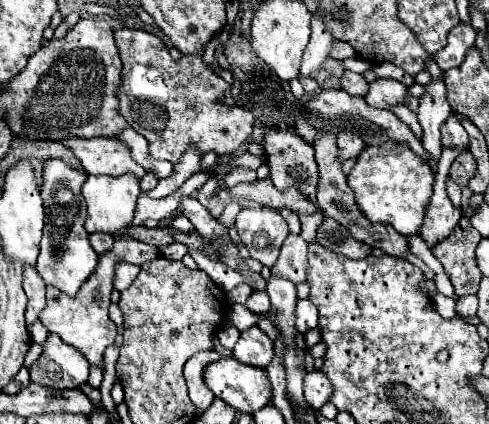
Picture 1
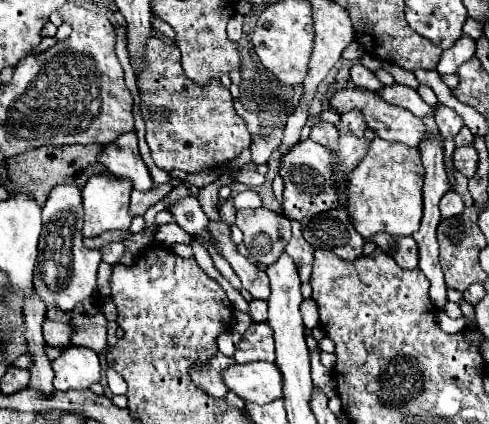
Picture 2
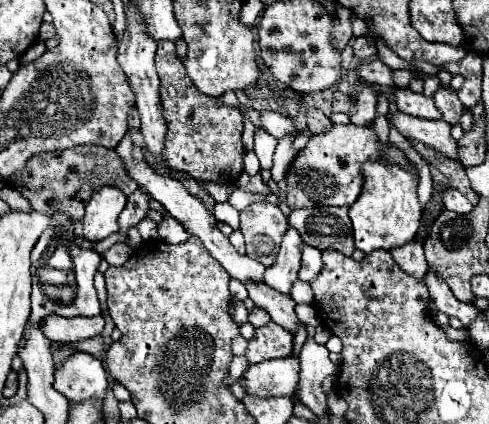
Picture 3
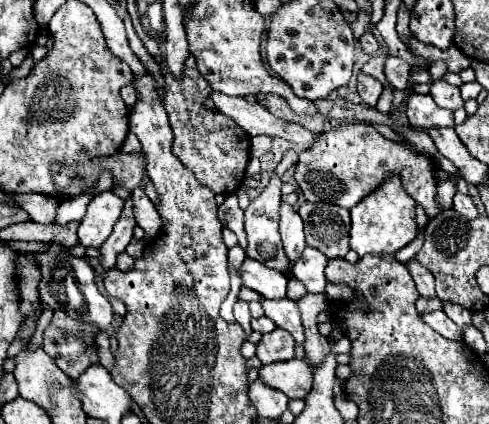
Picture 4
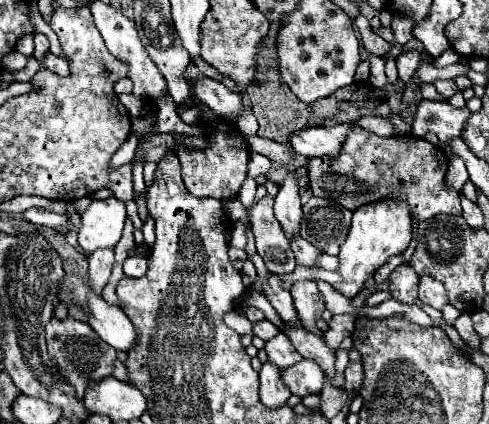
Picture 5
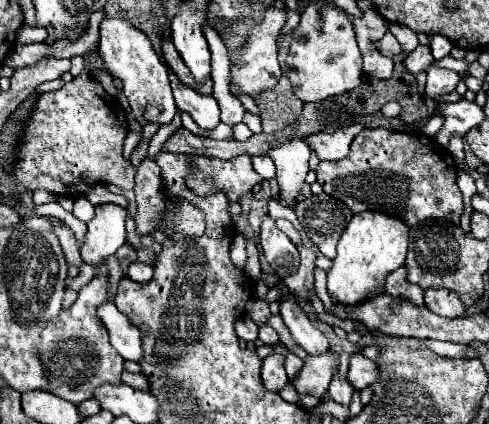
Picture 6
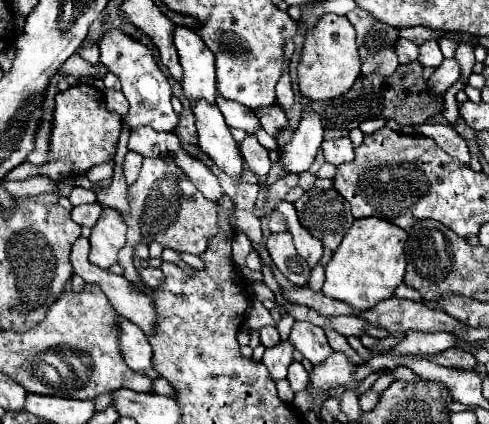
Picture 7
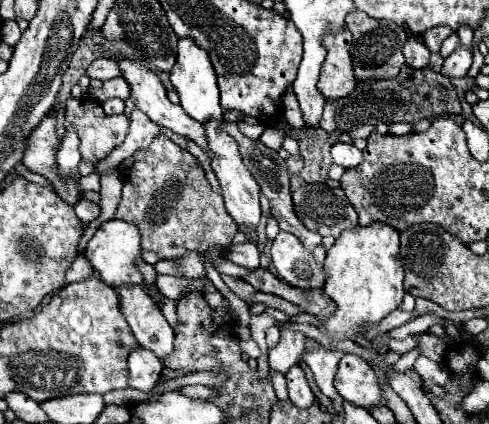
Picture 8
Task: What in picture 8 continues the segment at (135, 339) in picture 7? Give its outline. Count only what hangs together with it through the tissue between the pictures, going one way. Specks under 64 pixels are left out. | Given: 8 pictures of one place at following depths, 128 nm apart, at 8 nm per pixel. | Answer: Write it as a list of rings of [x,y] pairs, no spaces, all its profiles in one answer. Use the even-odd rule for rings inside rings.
[[[138,346],[128,354],[128,370],[130,370],[130,388],[150,392],[154,384],[160,378],[162,362],[156,360],[154,352],[148,352],[148,348]]]

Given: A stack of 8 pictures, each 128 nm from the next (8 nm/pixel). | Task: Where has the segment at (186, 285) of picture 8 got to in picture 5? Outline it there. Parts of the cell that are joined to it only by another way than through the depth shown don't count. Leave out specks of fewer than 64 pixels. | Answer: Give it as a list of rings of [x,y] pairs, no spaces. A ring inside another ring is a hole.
[[[128,256],[124,262],[124,274],[132,278],[140,278],[146,274],[146,258],[144,256]]]

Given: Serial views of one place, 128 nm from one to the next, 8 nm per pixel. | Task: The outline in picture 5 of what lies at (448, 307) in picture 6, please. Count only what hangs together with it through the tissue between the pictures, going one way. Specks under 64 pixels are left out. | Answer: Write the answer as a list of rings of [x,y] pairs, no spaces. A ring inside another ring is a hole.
[[[422,276],[422,278],[420,278],[418,298],[420,298],[424,304],[430,304],[430,306],[434,306],[434,308],[438,308],[438,310],[442,310],[442,306],[448,302],[444,286],[442,286],[438,280],[434,280],[432,276]]]

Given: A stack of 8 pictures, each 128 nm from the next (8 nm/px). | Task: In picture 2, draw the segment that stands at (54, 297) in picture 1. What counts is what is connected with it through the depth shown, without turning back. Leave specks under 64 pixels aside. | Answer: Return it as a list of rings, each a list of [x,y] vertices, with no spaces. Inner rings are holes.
[[[98,294],[92,296],[92,300],[84,300],[84,304],[78,304],[72,312],[60,312],[60,308],[48,308],[46,318],[64,322],[72,328],[70,344],[88,346],[98,354],[106,350],[108,320],[102,314],[102,300]],[[108,368],[106,376],[108,376],[108,388],[112,390],[112,394],[126,394],[126,382],[120,374],[116,374],[116,370]]]

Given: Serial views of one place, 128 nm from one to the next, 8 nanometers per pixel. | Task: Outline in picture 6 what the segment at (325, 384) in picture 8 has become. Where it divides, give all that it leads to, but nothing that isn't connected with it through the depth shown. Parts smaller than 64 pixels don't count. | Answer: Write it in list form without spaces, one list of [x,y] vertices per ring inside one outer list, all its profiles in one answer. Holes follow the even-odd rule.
[[[294,296],[282,298],[280,300],[280,316],[284,320],[284,324],[290,328],[294,340],[312,356],[316,354],[324,354],[328,352],[328,340],[326,336],[312,326],[312,322],[308,320],[308,316],[304,314],[304,310],[298,306]]]

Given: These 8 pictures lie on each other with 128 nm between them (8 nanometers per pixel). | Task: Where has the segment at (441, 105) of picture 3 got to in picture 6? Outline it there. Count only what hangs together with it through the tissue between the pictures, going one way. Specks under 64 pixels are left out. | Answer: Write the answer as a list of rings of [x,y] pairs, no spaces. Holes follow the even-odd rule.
[[[430,66],[426,70],[426,74],[428,74],[428,82],[426,82],[426,96],[428,98],[452,92],[456,88],[456,84],[462,80],[462,76],[458,72],[442,70],[436,66]]]

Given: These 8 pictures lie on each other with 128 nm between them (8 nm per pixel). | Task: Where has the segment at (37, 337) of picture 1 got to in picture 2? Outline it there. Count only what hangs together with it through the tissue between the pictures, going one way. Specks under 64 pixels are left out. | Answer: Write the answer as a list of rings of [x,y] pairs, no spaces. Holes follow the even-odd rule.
[[[46,320],[42,324],[42,334],[44,334],[44,342],[48,346],[68,346],[70,344],[70,336],[72,336],[72,330],[68,324],[62,324],[62,322],[52,322],[52,320]]]

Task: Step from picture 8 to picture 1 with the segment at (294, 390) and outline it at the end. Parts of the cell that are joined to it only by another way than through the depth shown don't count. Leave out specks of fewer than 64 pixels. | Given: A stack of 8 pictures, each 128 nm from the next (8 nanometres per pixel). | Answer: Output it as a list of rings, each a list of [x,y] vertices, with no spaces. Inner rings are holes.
[[[258,326],[244,330],[234,346],[234,358],[244,364],[264,368],[272,360],[272,356],[274,356],[274,344]]]

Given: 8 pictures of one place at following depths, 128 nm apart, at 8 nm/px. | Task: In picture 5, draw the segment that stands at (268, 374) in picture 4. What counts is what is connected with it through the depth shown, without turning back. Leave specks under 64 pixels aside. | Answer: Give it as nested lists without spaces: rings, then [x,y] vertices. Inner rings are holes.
[[[300,360],[292,368],[280,370],[280,376],[288,390],[300,398],[308,394],[318,394],[324,384],[324,372],[314,360]]]

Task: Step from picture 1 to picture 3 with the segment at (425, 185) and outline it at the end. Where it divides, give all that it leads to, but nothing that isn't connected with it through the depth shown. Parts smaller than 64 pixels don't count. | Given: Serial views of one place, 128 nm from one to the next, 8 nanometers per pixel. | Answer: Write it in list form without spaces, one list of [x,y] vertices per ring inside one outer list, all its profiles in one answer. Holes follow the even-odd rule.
[[[380,116],[380,118],[376,118],[374,120],[374,132],[376,132],[376,136],[378,136],[378,142],[384,146],[384,144],[388,144],[388,130],[390,130],[390,126],[388,126],[388,120],[386,120],[386,116]],[[368,160],[362,168],[364,184],[358,200],[350,206],[350,220],[354,228],[356,248],[370,254],[372,250],[396,248],[414,240],[420,228],[422,208],[418,202],[418,176],[400,164]]]

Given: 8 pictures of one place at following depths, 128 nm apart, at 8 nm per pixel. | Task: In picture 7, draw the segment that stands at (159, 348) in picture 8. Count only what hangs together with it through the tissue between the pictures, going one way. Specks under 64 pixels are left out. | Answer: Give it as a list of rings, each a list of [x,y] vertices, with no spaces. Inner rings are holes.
[[[80,236],[80,238],[72,244],[70,264],[72,264],[74,274],[78,274],[80,278],[84,278],[84,282],[94,282],[94,284],[98,284],[98,286],[102,288],[102,292],[108,296],[112,308],[114,308],[120,316],[132,320],[132,322],[138,324],[146,334],[150,334],[150,332],[154,330],[154,324],[156,324],[156,312],[154,312],[154,306],[152,306],[152,302],[148,300],[148,296],[142,294],[142,292],[138,292],[136,288],[132,288],[132,284],[130,284],[124,276],[116,276],[116,274],[112,274],[112,272],[108,272],[108,270],[102,270],[102,268],[98,268],[98,266],[90,264],[90,260],[88,260],[88,248],[90,248],[90,244],[88,244],[88,238],[84,238],[84,236]]]

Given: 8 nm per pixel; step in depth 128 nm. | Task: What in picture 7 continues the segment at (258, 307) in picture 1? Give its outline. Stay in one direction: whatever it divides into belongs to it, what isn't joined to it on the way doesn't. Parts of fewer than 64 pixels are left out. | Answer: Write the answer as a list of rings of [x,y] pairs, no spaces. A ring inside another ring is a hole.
[[[264,326],[260,330],[260,342],[268,348],[268,346],[276,346],[280,342],[280,336],[278,336],[278,330],[274,326]]]

